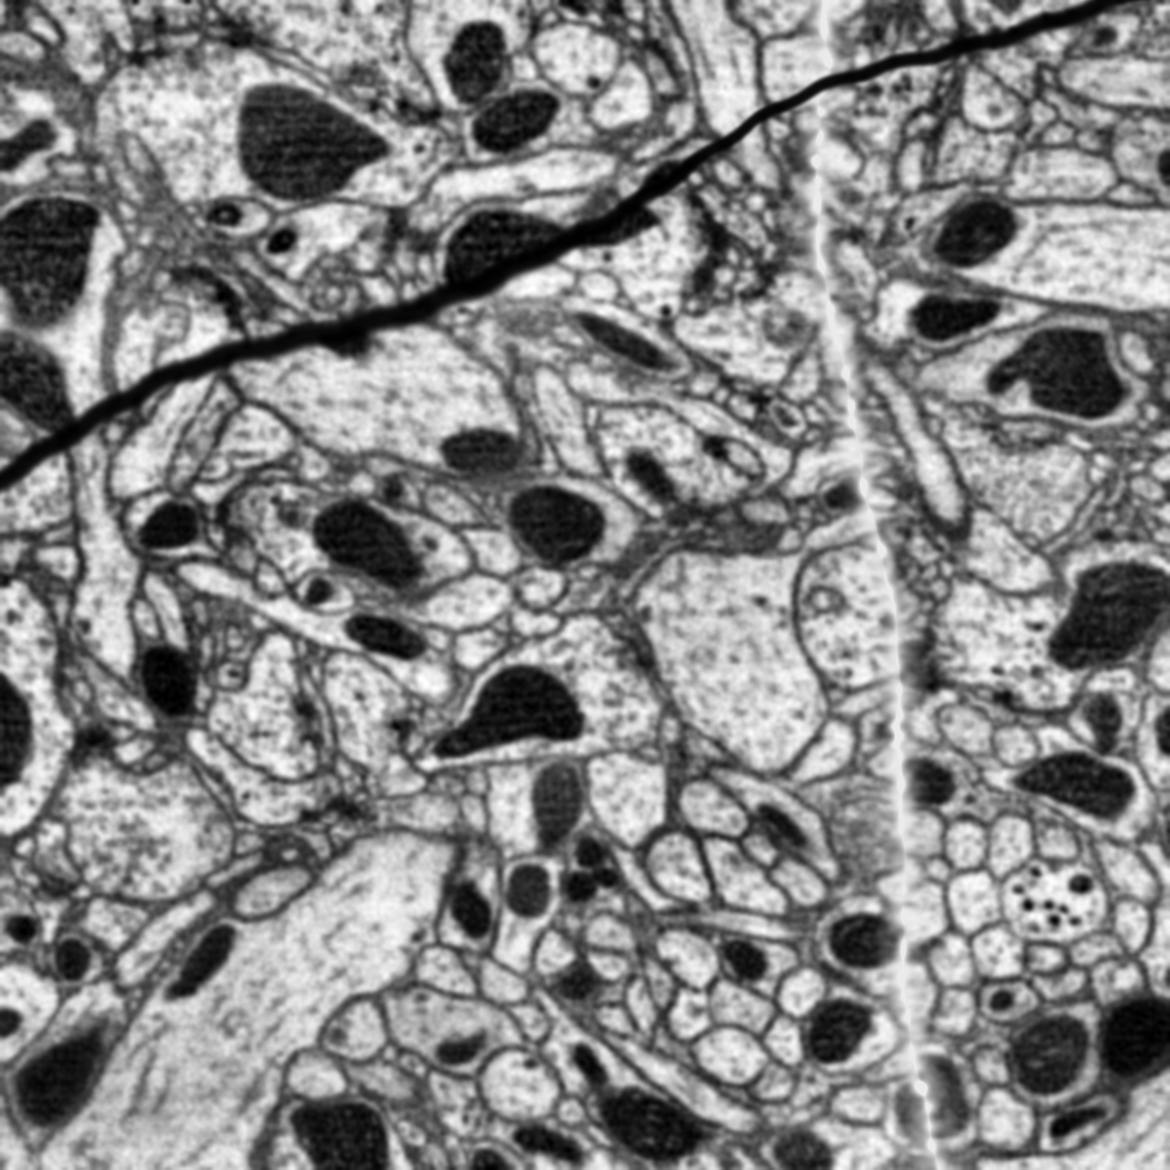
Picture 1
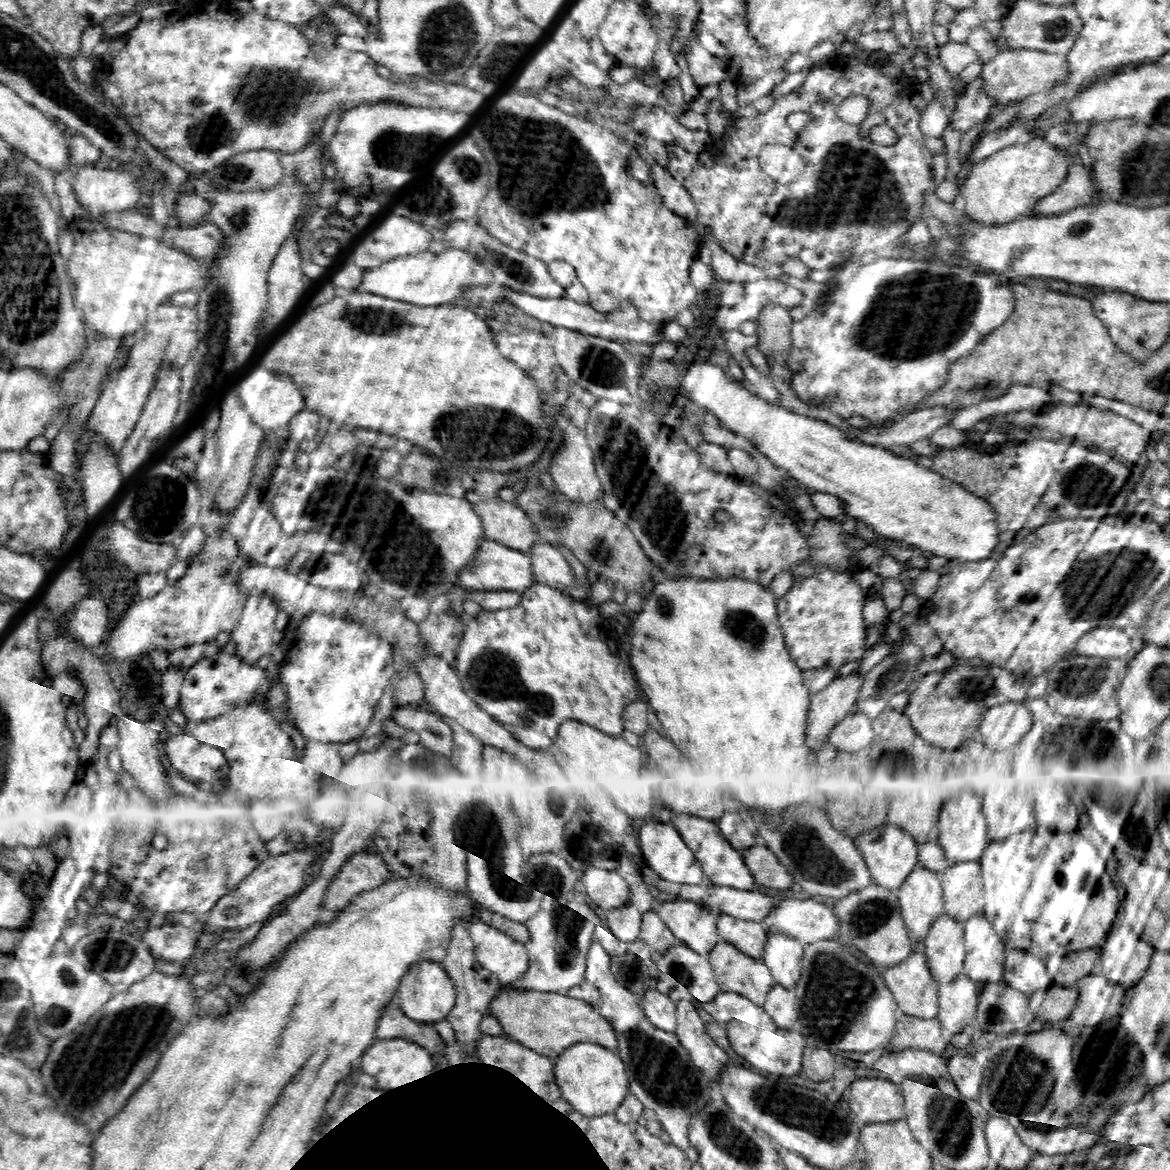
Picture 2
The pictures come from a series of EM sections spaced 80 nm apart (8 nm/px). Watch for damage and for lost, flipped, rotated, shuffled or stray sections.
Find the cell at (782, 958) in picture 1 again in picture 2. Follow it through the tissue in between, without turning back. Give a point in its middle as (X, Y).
(748, 938)

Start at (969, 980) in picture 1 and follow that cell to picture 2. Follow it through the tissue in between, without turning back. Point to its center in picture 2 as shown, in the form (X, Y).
(945, 948)

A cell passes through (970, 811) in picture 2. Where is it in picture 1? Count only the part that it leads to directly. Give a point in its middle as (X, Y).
(966, 849)

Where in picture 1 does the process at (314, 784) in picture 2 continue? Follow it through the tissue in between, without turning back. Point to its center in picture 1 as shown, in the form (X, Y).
(266, 725)

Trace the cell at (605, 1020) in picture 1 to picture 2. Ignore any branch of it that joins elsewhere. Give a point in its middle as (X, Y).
(660, 1010)

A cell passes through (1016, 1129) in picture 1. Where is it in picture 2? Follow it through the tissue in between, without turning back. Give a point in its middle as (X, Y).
(1004, 1145)

